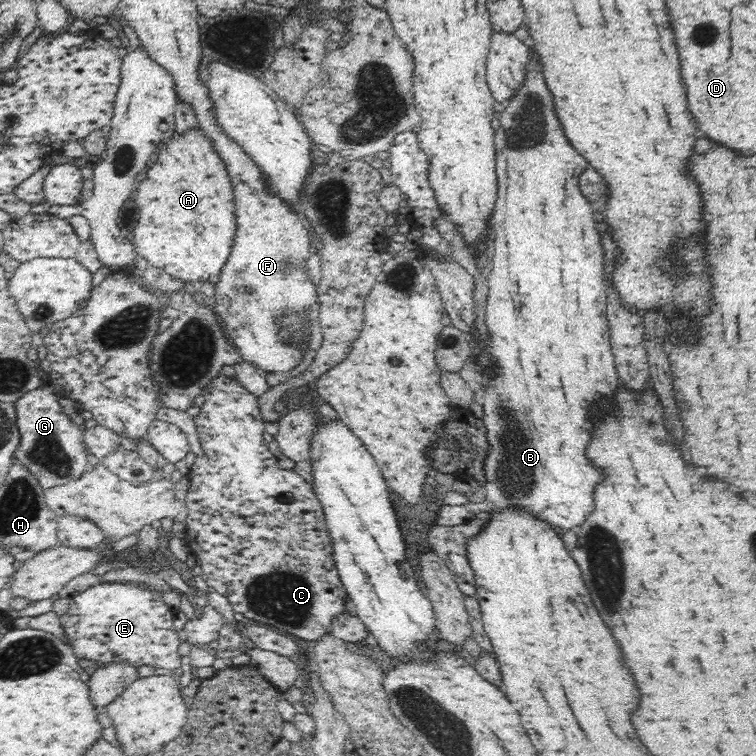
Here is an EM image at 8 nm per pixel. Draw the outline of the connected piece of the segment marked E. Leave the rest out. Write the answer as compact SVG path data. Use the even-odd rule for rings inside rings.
M115 579L112 582L98 583L71 597L67 609L61 613L60 620L66 642L78 656L77 659L85 658L103 663L129 662L136 667L147 664L168 670L182 668L185 660L178 655L181 640L174 629L174 610L166 604L162 596L162 592L155 590L147 582Z

